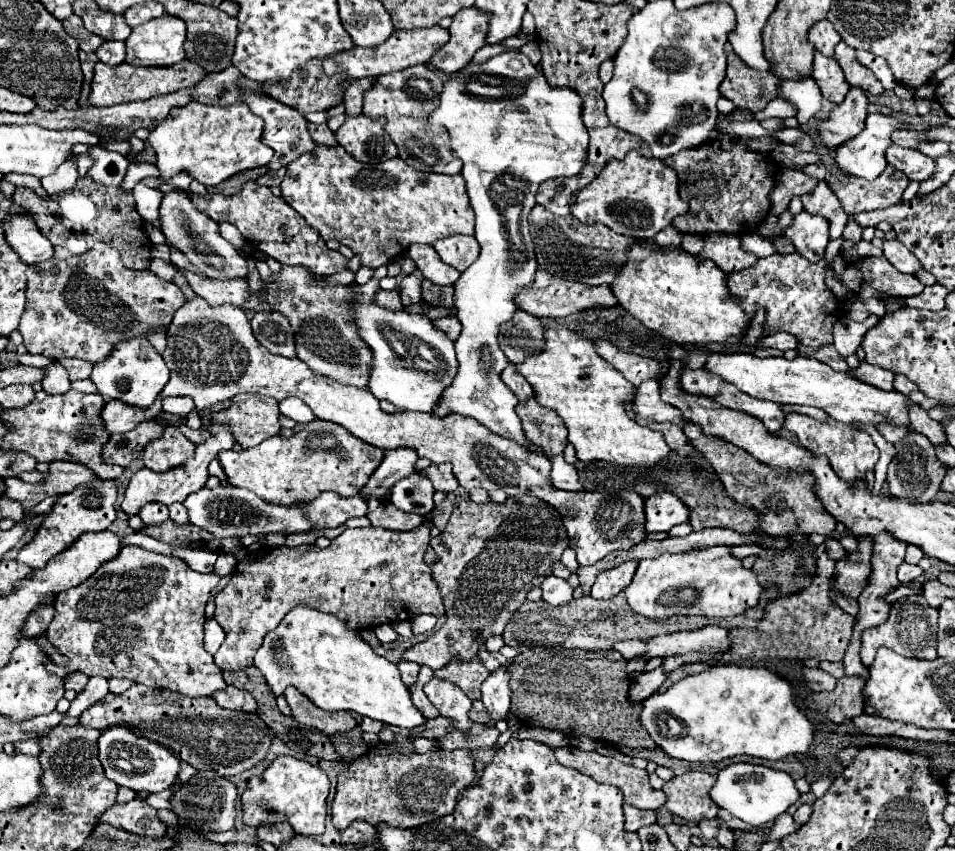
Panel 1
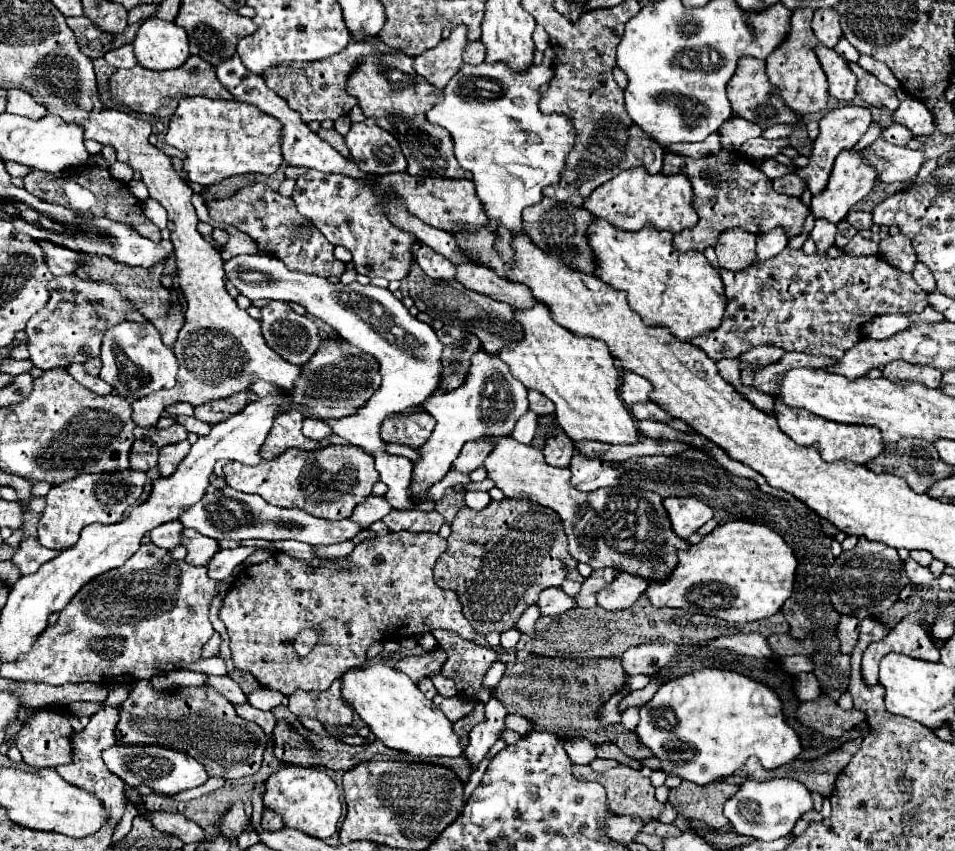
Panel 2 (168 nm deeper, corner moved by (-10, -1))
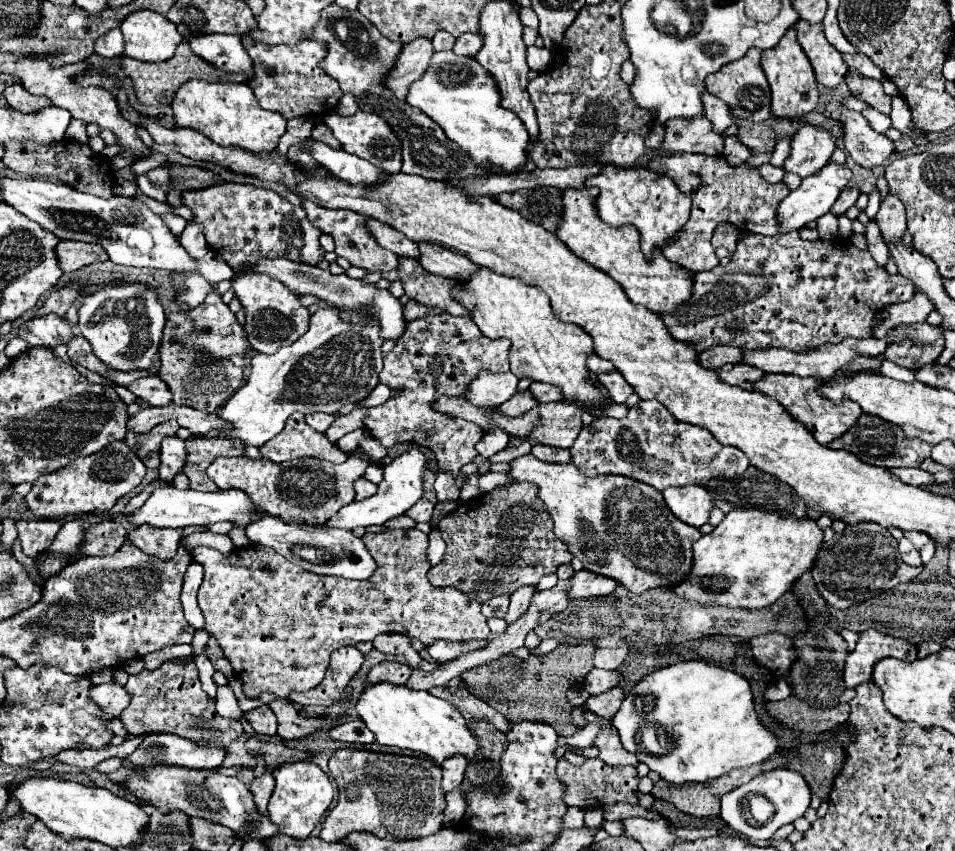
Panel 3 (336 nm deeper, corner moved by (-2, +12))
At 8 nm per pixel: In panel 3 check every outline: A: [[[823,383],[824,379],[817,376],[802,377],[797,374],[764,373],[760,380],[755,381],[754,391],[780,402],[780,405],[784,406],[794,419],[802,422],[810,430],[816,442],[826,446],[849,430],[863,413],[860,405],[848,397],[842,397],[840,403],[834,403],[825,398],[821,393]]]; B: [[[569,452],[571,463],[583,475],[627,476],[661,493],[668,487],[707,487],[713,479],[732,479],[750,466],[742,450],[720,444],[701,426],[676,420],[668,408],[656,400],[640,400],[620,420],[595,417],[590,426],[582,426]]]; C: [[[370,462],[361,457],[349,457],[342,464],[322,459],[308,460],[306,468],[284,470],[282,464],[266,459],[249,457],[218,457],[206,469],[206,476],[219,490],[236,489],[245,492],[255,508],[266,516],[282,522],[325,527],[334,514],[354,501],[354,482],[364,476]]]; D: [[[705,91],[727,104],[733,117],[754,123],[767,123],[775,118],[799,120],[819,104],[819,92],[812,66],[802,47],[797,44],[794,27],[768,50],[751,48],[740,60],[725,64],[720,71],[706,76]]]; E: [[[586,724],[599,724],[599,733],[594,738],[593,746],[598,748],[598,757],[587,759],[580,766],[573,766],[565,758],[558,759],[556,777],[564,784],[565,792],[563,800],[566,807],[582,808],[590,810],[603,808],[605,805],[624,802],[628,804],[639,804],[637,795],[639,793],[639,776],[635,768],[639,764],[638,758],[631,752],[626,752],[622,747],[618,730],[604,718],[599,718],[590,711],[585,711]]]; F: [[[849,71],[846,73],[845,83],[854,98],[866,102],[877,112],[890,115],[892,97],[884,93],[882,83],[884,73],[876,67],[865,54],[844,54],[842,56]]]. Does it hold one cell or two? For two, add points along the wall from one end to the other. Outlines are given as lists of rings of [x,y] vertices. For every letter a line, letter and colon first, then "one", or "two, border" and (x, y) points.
A: one
B: one
C: one
D: two, border (763, 51), (760, 56), (760, 64), (769, 86), (769, 107), (773, 116)
E: two, border (597, 757), (609, 765), (627, 764), (634, 766)
F: two, border (849, 71), (854, 70), (863, 77), (874, 78), (878, 81)

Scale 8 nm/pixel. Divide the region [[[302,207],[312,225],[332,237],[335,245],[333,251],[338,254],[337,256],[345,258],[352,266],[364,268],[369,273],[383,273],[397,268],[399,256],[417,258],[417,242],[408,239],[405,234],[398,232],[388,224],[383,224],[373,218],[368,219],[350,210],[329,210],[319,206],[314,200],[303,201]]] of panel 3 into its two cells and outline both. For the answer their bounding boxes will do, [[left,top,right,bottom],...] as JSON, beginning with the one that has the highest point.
[[303,200,398,273],[366,218,417,258]]

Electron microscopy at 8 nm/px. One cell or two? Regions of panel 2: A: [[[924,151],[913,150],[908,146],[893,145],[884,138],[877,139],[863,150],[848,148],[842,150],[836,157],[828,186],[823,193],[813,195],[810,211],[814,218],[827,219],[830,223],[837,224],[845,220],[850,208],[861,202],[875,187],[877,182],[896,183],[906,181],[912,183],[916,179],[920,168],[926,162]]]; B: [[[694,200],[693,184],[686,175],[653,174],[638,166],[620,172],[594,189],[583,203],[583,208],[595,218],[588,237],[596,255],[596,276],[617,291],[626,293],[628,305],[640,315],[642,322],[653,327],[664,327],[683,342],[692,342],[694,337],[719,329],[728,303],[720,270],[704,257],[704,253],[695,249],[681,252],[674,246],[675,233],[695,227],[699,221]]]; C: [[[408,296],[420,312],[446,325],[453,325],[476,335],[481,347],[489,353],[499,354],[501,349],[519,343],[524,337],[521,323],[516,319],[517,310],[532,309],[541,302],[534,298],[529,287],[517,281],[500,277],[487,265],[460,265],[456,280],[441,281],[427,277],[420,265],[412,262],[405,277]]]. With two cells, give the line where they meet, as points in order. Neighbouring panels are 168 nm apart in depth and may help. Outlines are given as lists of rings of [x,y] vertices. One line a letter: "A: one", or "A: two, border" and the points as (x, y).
A: two, border (863, 150), (862, 158), (874, 167), (879, 181)
B: two, border (595, 218), (603, 218), (622, 230), (639, 230), (650, 224), (674, 234)
C: two, border (456, 280), (468, 288), (507, 302), (517, 309)

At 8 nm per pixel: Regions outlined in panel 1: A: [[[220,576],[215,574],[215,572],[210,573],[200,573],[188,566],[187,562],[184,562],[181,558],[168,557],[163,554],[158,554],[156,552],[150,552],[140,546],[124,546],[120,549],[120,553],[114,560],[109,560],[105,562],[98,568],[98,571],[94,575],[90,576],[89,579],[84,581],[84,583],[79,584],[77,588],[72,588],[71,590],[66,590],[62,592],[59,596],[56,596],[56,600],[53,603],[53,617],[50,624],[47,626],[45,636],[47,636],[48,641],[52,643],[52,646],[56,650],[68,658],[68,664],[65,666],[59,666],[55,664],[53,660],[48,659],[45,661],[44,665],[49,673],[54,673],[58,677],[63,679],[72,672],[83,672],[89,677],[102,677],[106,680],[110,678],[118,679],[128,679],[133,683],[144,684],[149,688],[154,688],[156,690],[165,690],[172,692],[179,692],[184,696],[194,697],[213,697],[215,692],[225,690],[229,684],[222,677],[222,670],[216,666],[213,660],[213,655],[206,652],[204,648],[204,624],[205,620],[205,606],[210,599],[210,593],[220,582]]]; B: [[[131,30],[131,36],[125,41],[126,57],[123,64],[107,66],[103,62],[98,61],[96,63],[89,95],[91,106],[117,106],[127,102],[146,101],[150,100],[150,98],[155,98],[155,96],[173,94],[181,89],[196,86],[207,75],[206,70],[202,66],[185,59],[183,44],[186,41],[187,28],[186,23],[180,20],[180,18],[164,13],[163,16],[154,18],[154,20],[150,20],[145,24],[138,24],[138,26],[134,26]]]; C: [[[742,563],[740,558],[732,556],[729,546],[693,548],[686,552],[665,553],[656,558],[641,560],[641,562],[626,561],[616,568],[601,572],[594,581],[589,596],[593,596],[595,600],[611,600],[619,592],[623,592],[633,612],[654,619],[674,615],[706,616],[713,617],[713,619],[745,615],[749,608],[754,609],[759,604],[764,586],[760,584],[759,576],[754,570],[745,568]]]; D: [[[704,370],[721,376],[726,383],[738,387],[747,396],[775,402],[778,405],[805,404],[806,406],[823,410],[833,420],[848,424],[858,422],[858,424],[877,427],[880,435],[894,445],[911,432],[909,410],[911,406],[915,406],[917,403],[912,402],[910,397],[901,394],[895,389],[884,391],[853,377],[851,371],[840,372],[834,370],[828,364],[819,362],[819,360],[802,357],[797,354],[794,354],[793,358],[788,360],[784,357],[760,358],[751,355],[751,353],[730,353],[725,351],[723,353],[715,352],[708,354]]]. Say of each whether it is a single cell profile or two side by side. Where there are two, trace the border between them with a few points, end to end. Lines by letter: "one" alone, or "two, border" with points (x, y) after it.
A: one
B: two, border (185, 59), (160, 66), (133, 65), (125, 62)
C: two, border (639, 562), (634, 575), (623, 591)
D: two, border (876, 426), (883, 422), (891, 422), (894, 425), (905, 425), (909, 428)

